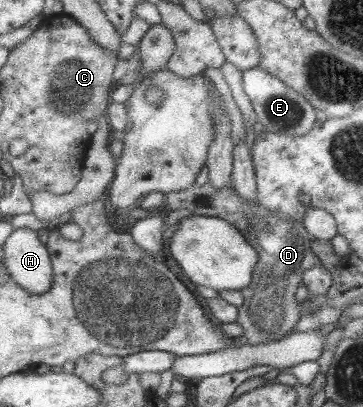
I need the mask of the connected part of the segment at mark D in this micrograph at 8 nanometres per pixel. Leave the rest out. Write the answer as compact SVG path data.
M211 180L205 185L197 183L191 188L169 193L166 206L171 210L186 209L193 215L221 217L237 225L241 232L250 239L264 255L257 267L258 281L253 281L248 288L242 289L247 301L241 307L238 323L245 327L245 343L265 344L280 340L301 319L301 304L296 301L295 292L302 285L302 277L307 269L320 263L320 258L312 251L313 238L301 222L295 221L288 214L273 212L260 203L245 201L234 183L227 188L217 189Z

